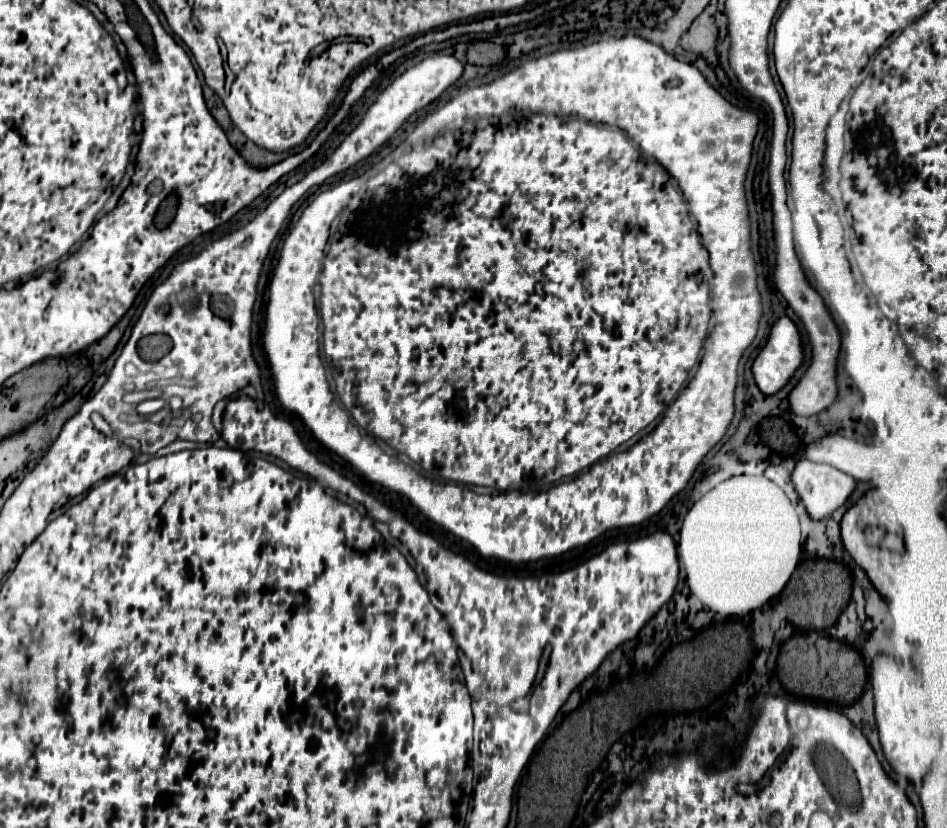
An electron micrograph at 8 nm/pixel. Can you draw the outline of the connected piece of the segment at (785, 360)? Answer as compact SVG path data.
M783 316L773 324L767 344L753 362L753 376L759 390L767 396L779 392L801 366L801 360L803 350L799 330Z

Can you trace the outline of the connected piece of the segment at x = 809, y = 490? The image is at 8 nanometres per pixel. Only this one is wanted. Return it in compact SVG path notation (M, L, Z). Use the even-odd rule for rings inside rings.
M800 457L791 480L809 516L813 520L821 520L833 514L833 510L837 510L851 496L855 480L829 464L815 464Z

